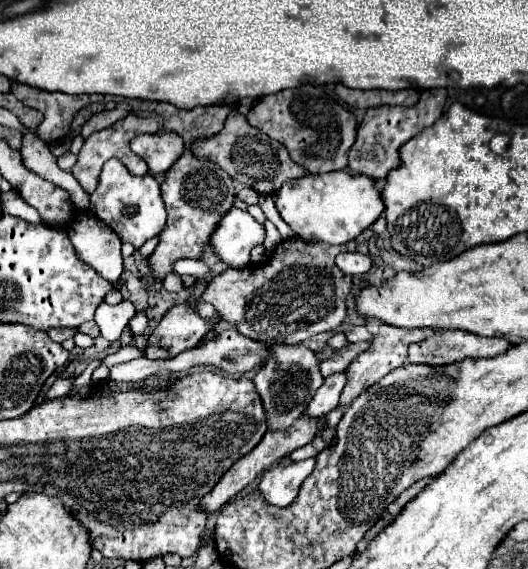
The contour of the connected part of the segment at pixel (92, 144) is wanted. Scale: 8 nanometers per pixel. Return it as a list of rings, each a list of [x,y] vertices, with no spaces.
[[[128,114],[124,120],[118,120],[116,124],[108,126],[108,128],[104,128],[104,130],[100,130],[100,132],[96,132],[96,134],[92,134],[90,138],[86,138],[86,142],[84,142],[80,154],[78,154],[78,162],[76,162],[74,170],[72,170],[74,178],[80,182],[80,186],[82,186],[86,192],[94,192],[96,186],[98,186],[98,176],[100,176],[102,164],[104,164],[106,160],[110,160],[110,158],[118,158],[132,174],[144,176],[144,174],[148,172],[148,164],[146,164],[140,156],[136,156],[136,154],[130,150],[128,144],[130,144],[130,140],[132,140],[134,136],[138,136],[138,134],[154,134],[154,132],[158,132],[158,130],[160,130],[160,126],[158,126],[158,122],[156,122],[154,118],[136,118],[134,114]]]

